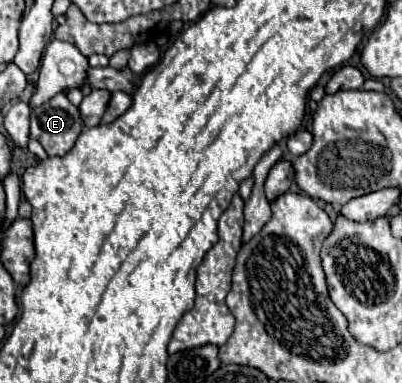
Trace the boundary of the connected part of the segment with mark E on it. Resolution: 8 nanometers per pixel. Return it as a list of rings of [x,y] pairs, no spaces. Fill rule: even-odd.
[[[56,94],[50,102],[32,110],[30,136],[38,138],[48,156],[68,154],[82,130],[84,120],[80,110],[66,94]]]

